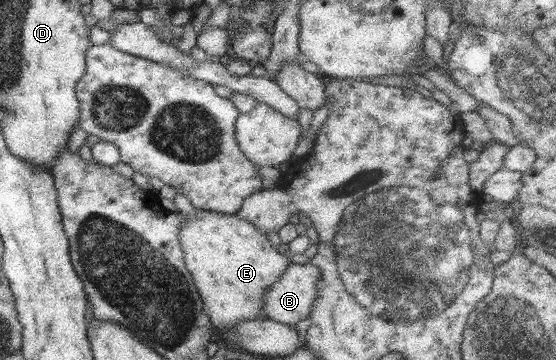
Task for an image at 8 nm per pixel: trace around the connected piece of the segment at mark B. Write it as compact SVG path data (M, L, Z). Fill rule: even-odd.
M290 264L286 267L280 281L272 283L264 295L263 319L279 321L290 325L304 327L311 315L314 299L318 297L318 283L322 279L320 268L314 264Z

